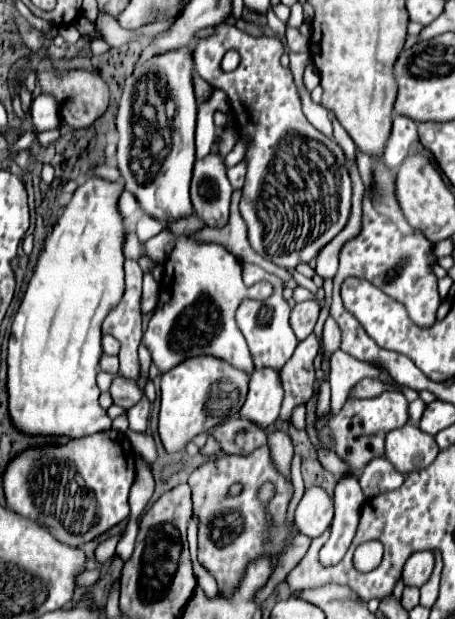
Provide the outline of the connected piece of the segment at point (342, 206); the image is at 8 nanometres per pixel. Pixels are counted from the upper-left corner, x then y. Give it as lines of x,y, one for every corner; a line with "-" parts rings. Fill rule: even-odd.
222,23
216,27
216,33
212,37
202,39
194,47
194,61
198,75
210,85
220,87
228,95
238,135
248,141
244,157
248,171
242,189
240,213
248,225
250,245
258,255
280,267
296,267
302,261
314,259
320,253
320,249
328,245
348,223
352,181
340,145
334,139
322,135
306,119
292,71
280,65
282,53
284,45
278,37
250,37
238,27
-
232,47
240,53
240,65
234,71
224,73
220,71
220,61
224,53

